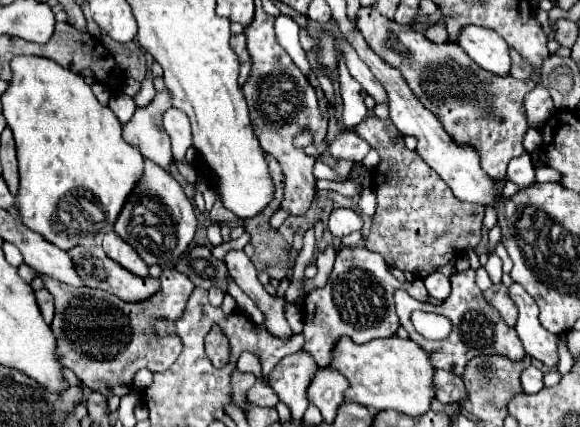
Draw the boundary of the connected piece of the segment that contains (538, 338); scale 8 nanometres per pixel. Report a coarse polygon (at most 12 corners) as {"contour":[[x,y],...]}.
{"contour":[[516,283],[516,331],[526,355],[554,369],[558,335],[540,325],[538,305]]}

